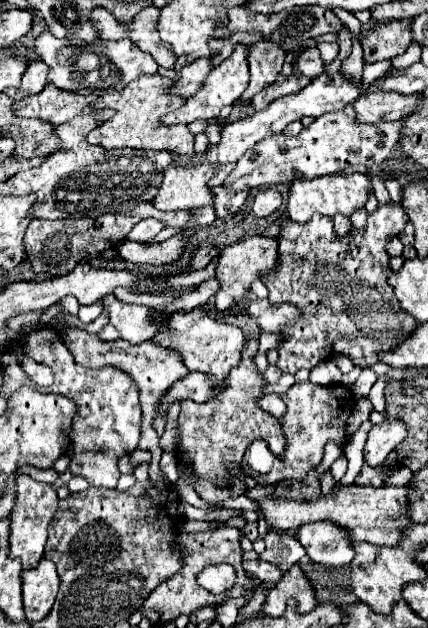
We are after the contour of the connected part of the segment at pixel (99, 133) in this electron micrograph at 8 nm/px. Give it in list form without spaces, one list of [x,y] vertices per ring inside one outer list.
[[[160,74],[154,76],[142,76],[134,82],[130,82],[124,90],[118,92],[108,92],[100,96],[92,106],[94,108],[114,108],[116,114],[112,120],[104,122],[100,128],[88,134],[88,144],[98,144],[104,146],[106,150],[110,148],[152,148],[152,150],[170,150],[186,156],[194,156],[194,134],[186,124],[176,124],[176,126],[166,126],[160,122],[162,114],[168,114],[176,108],[182,108],[186,98],[178,94],[170,94],[172,80],[164,78]]]

